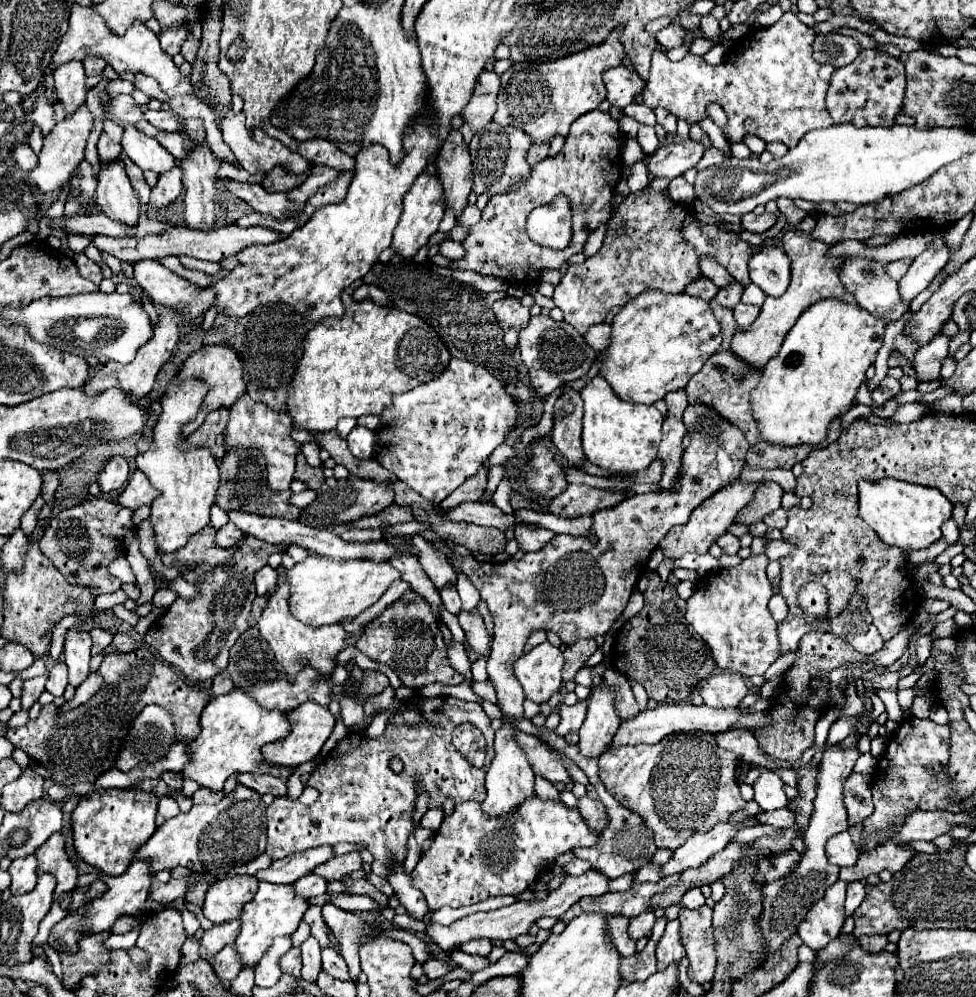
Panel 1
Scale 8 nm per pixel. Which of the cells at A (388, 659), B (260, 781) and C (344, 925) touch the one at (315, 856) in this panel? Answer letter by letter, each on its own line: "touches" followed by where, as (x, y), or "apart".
A: apart
B: apart
C: apart

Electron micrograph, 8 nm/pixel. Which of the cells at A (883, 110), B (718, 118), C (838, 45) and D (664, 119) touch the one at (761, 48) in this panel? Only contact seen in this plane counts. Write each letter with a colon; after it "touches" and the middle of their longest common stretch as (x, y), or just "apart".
A: touches (826, 104)
B: touches (721, 108)
C: touches (812, 52)
D: touches (667, 110)

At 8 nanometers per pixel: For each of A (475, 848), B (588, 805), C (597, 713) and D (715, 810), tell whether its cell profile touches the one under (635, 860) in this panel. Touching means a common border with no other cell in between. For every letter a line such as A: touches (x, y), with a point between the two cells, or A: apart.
A: touches (586, 847)
B: touches (606, 816)
C: touches (584, 756)
D: touches (625, 806)

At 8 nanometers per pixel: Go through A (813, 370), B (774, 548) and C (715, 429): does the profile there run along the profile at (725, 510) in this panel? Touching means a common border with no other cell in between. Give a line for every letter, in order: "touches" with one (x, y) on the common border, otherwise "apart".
A: apart
B: apart
C: touches (693, 510)

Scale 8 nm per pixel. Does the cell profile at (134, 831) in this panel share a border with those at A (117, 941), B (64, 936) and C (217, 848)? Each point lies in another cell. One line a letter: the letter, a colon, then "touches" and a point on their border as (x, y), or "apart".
A: apart
B: touches (118, 874)
C: touches (144, 843)

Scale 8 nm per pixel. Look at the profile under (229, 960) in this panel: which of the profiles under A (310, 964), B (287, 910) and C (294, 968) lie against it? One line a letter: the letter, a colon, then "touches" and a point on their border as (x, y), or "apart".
A: apart
B: touches (238, 955)
C: apart

